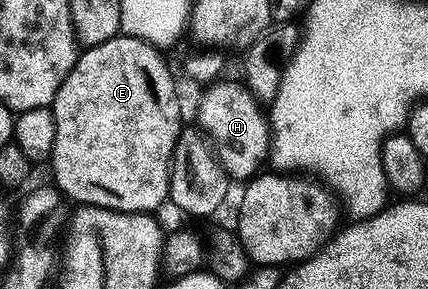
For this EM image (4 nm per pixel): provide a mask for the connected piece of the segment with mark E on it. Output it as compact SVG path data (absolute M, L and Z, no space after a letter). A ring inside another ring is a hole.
M118 34L114 39L105 41L96 47L88 47L80 54L73 69L65 77L61 89L57 89L57 97L50 109L55 115L56 139L49 156L51 171L55 174L54 186L68 199L76 199L76 204L88 207L104 207L110 211L125 211L128 213L155 213L158 207L168 202L171 190L171 158L175 152L175 142L185 120L179 116L179 91L175 88L175 79L162 59L160 48L153 47L143 39L134 39L125 34Z

